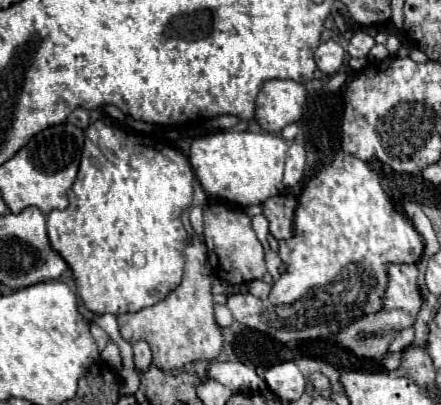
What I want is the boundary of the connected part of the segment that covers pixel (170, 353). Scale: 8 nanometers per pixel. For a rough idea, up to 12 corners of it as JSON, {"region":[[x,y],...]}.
{"region":[[189,239],[181,285],[119,315],[165,371],[221,355],[205,245]]}

